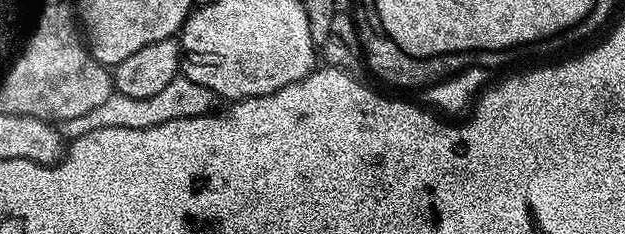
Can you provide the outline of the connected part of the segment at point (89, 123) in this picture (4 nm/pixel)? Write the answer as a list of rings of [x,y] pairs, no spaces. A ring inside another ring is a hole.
[[[179,74],[159,94],[151,94],[151,98],[127,98],[119,91],[114,91],[107,102],[91,110],[91,114],[83,114],[79,118],[62,120],[59,131],[66,141],[78,140],[81,136],[91,134],[104,128],[126,128],[127,130],[143,130],[151,126],[159,126],[163,122],[175,122],[175,118],[199,118],[211,116],[218,111],[219,98],[207,86],[199,86],[199,82],[191,82],[184,74]]]

